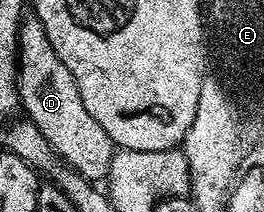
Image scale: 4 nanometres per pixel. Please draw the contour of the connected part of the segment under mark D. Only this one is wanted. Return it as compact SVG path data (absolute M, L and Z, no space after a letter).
M34 16L27 17L18 32L18 96L25 117L36 124L63 161L90 181L105 179L114 151L113 142L89 115L72 72L56 56L42 22Z

